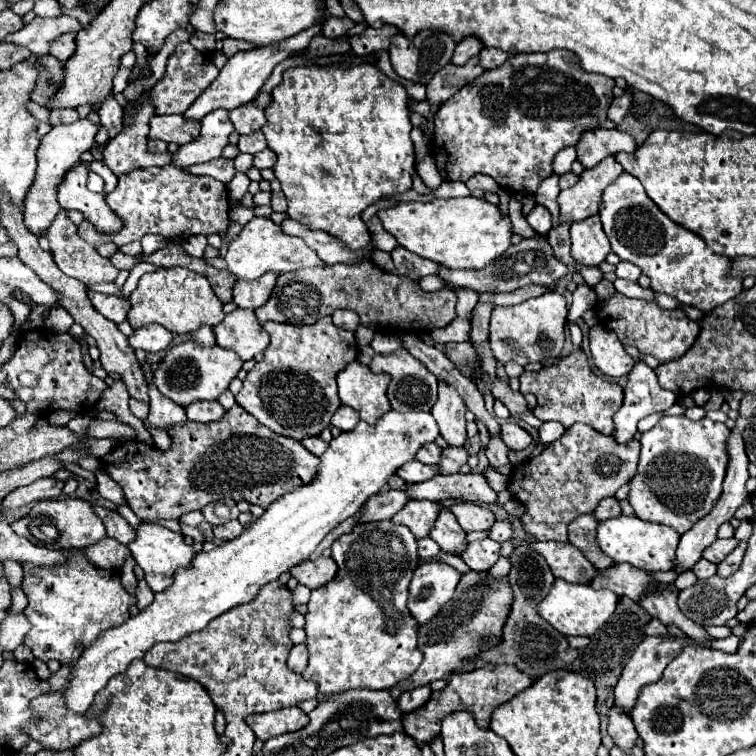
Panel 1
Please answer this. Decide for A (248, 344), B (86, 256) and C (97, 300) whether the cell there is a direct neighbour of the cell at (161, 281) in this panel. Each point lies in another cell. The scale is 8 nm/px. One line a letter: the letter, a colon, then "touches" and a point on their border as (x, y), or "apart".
A: touches (220, 322)
B: apart
C: touches (129, 309)

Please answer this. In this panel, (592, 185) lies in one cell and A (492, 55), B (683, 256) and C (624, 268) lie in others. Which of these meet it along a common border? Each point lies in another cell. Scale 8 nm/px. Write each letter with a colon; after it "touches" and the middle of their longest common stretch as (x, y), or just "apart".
A: apart
B: touches (603, 191)
C: apart

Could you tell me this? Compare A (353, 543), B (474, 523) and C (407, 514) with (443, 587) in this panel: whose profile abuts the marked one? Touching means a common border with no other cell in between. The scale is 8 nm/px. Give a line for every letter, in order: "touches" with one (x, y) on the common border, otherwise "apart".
A: touches (408, 596)
B: apart
C: apart

